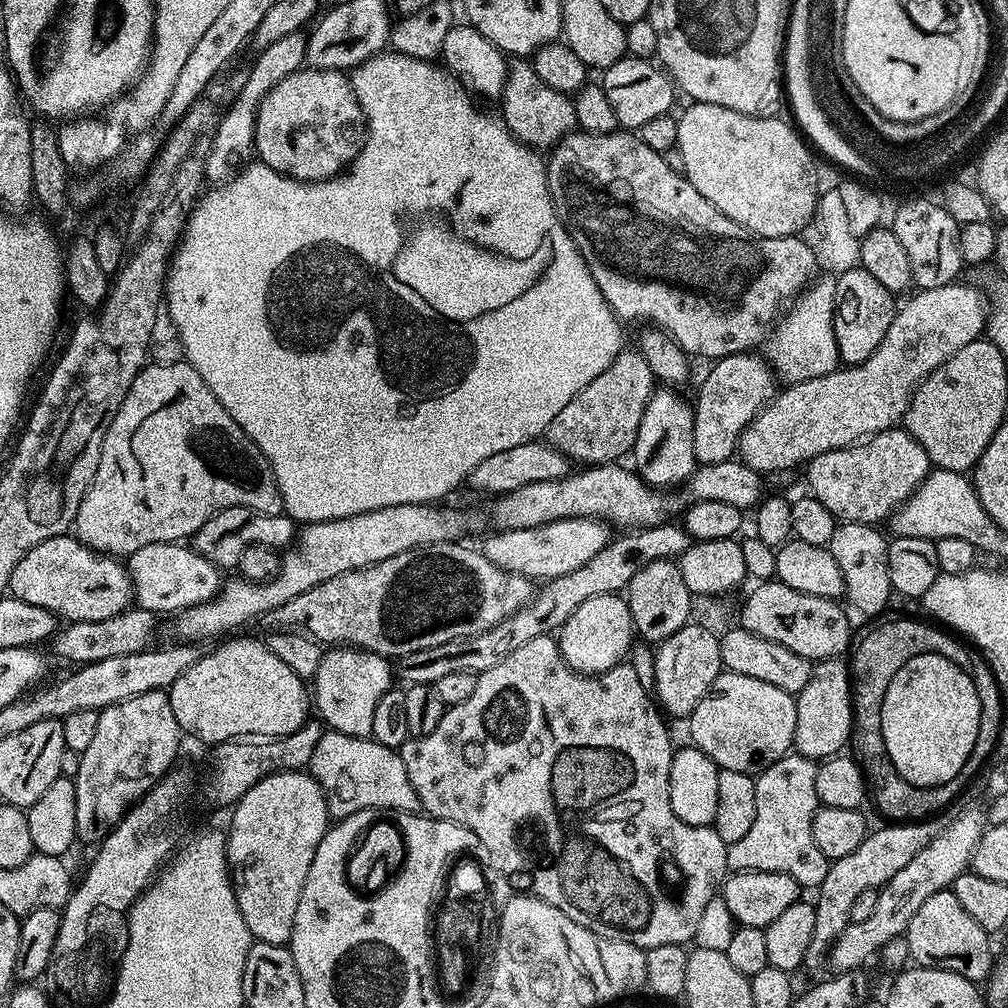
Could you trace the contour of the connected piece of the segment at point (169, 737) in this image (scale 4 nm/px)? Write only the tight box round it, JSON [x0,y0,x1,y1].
[74,690,182,845]

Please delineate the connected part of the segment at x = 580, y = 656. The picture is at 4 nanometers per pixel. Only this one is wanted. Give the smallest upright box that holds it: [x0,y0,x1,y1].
[558,594,634,676]

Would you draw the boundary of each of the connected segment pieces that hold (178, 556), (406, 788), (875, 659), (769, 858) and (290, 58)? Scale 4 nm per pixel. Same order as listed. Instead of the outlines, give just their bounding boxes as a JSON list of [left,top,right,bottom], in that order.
[[126,542,222,614],[310,730,421,821],[848,618,970,752],[728,754,829,889],[204,31,308,182]]

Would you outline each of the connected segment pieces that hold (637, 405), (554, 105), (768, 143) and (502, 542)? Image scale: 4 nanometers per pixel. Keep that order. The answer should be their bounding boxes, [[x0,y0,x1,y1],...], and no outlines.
[[546,351,658,466],[504,58,577,150],[676,102,818,238],[482,516,610,582]]

